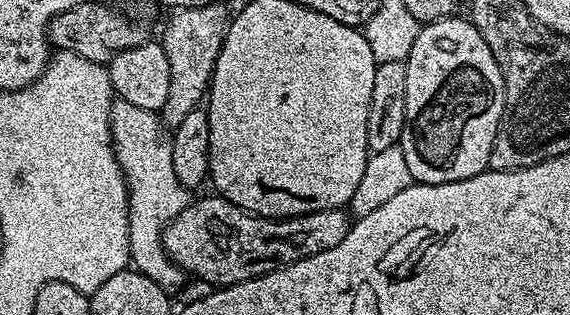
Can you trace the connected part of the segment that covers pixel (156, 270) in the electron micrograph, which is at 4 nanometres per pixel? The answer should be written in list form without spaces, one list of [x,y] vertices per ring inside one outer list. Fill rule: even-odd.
[[[116,99],[111,106],[111,144],[127,183],[130,267],[157,282],[161,290],[175,294],[185,281],[185,273],[165,254],[163,231],[170,220],[185,210],[193,196],[177,182],[168,129],[163,127],[156,113],[141,110],[141,106],[133,106],[133,102]]]

